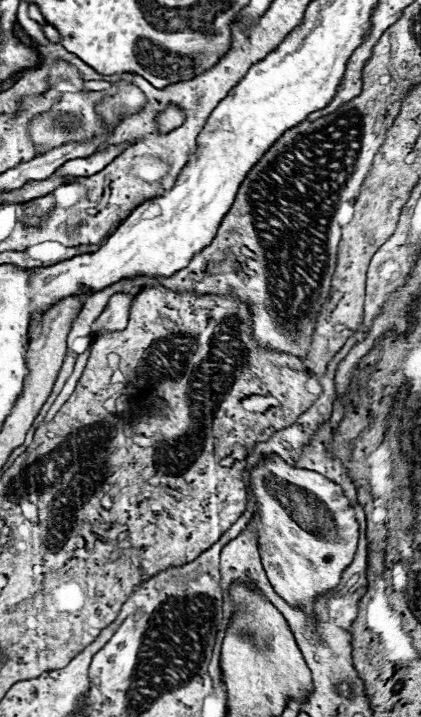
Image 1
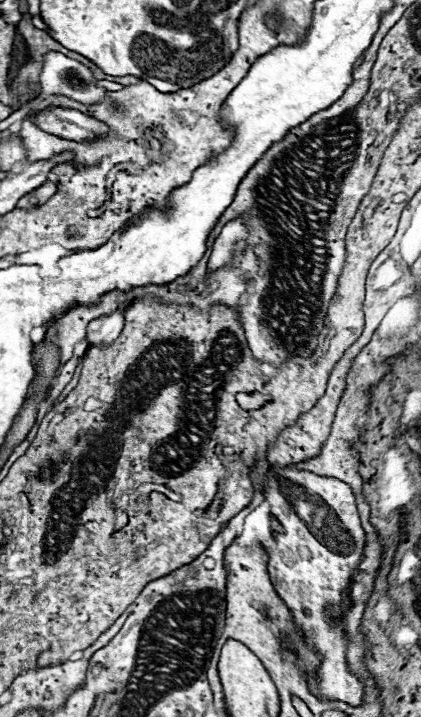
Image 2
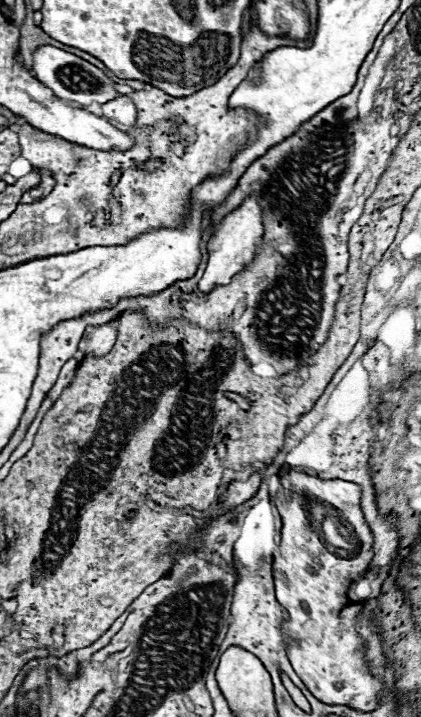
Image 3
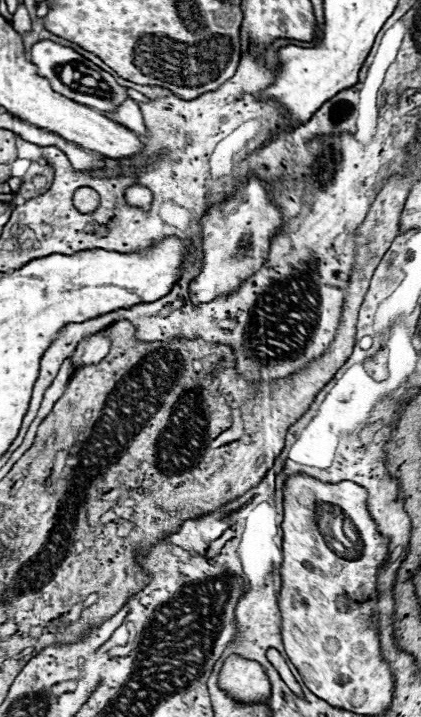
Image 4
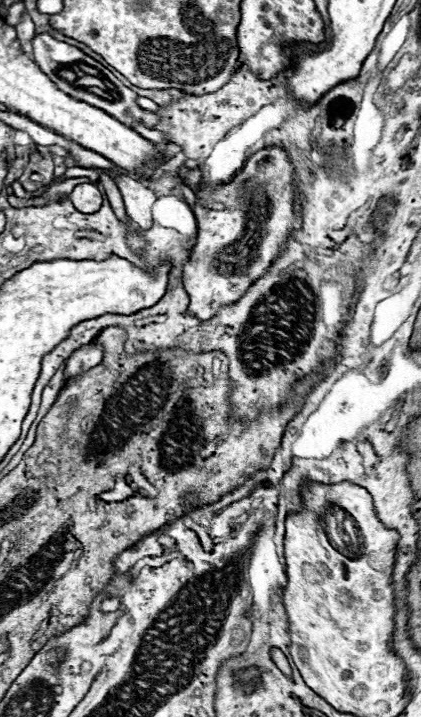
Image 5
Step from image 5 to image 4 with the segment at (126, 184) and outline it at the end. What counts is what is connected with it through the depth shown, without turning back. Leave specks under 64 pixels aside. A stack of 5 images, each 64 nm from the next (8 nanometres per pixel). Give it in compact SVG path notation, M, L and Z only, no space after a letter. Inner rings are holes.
M130 186L126 190L126 200L132 204L132 206L142 206L142 208L148 208L150 206L150 200L152 200L152 194L142 188L142 186Z

